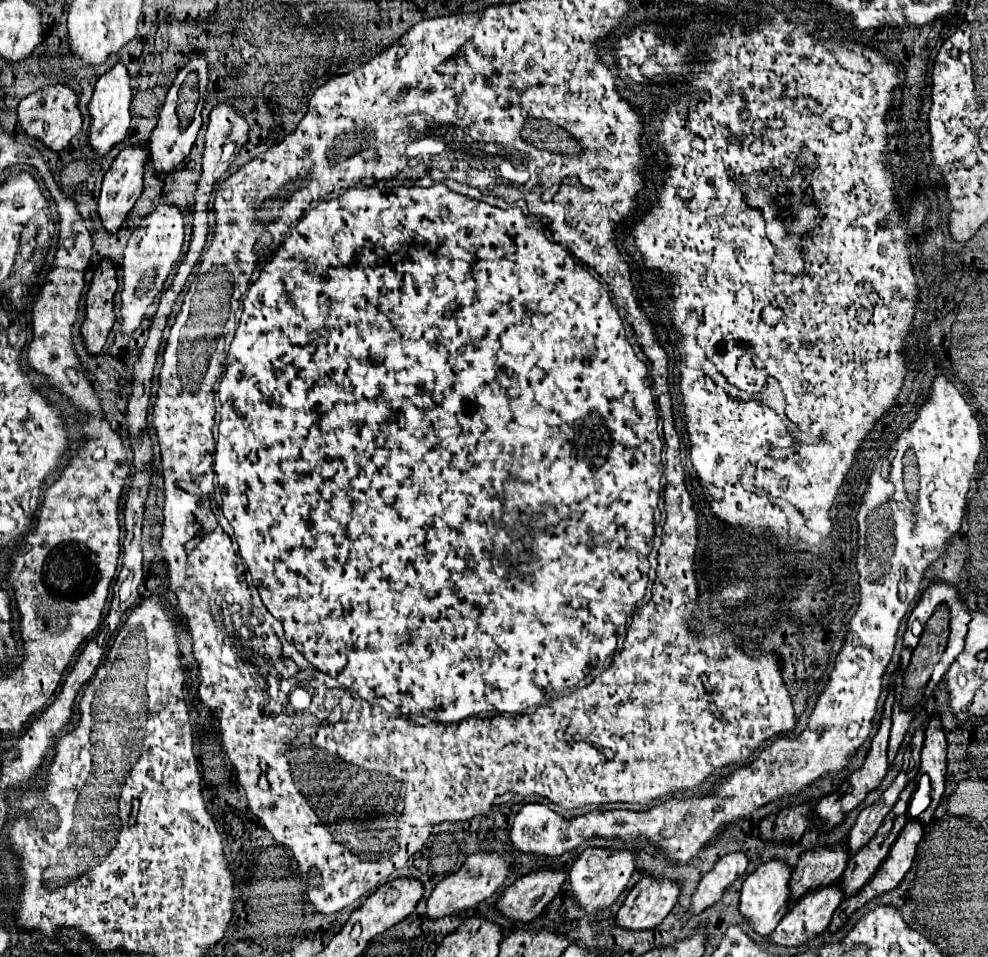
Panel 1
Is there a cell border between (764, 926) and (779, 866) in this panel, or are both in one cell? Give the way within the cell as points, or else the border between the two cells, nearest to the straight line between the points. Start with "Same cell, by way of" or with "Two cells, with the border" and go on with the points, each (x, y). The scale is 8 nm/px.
Same cell, by way of (775, 896)

